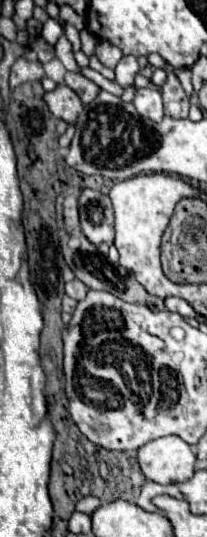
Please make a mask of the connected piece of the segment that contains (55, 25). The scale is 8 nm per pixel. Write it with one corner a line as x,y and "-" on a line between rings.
49,18
45,24
43,24
43,32
41,36
49,42
49,44
55,44
58,39
64,35
64,28
60,25
56,19

